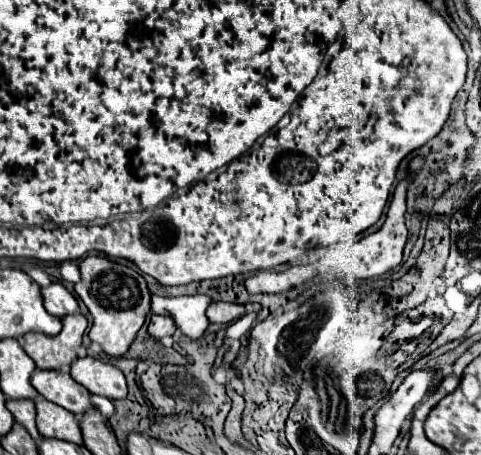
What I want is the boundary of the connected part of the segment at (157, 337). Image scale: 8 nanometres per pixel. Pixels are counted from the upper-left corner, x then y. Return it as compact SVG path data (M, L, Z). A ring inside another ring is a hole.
M152 315L150 325L148 325L148 333L154 341L162 341L164 337L172 337L176 331L176 325L170 317L162 317L162 315Z

